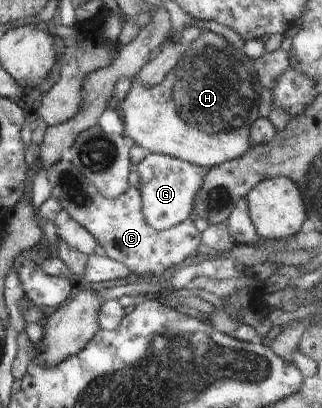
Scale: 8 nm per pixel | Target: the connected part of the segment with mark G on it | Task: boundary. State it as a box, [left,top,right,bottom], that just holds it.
[137,153,208,231]

